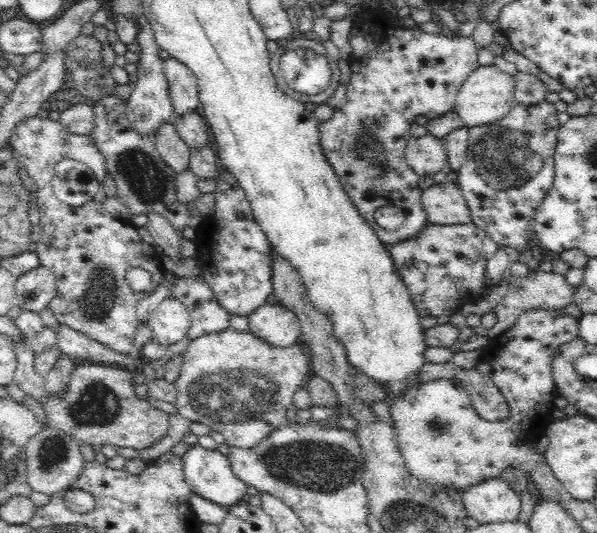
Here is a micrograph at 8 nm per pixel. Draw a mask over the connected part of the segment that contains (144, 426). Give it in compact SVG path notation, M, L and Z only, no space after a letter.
M84 363L74 366L70 374L68 389L62 395L50 397L45 394L45 400L40 403L46 415L46 428L56 428L71 436L78 444L90 444L96 450L104 445L115 446L116 449L132 448L136 451L150 448L158 440L167 436L169 415L152 406L147 398L140 400L135 392L132 370L117 364Z

